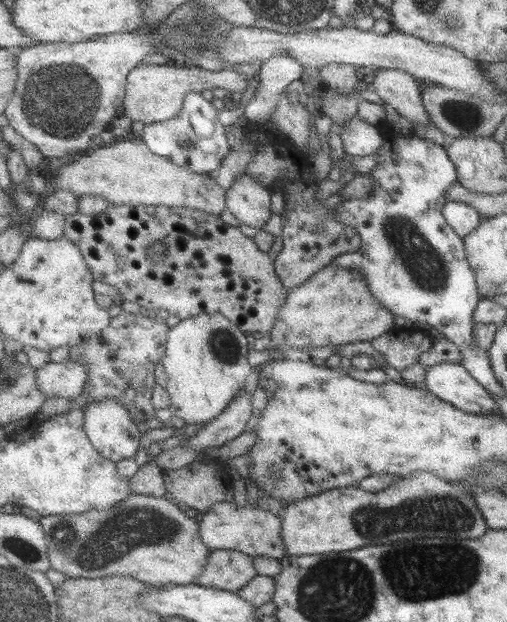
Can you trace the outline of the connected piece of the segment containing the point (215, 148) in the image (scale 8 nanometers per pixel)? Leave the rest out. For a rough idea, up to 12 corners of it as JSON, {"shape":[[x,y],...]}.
{"shape":[[208,95],[140,138],[171,163],[209,176],[229,151]]}

